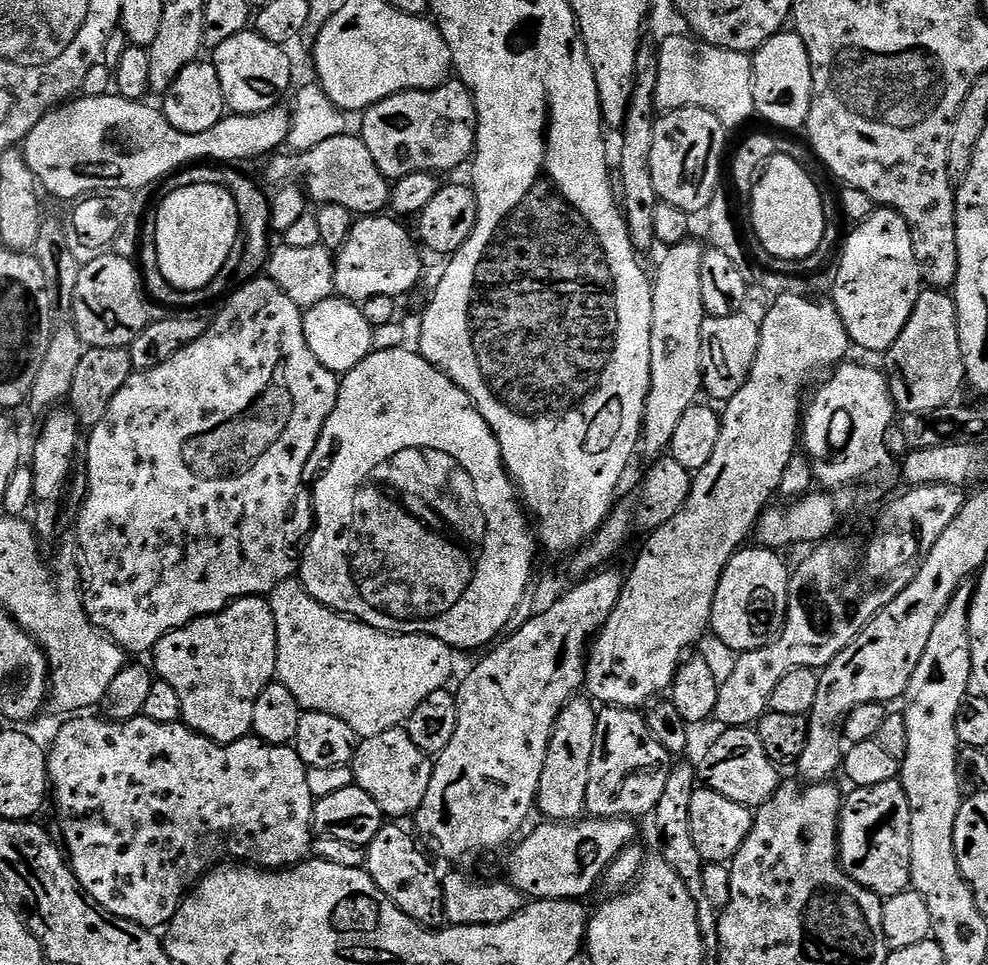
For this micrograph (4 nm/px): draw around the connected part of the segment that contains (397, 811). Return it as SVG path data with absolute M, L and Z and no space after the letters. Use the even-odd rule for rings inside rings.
M407 727L382 730L382 734L363 737L357 743L356 756L351 762L355 787L366 790L374 802L384 811L385 817L411 817L422 806L426 790L430 790L430 778L434 760L427 752L414 746Z

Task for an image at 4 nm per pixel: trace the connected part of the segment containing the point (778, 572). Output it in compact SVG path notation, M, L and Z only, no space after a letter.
M745 546L732 555L724 568L714 594L710 632L738 654L766 647L784 628L790 568L780 556L779 551L770 548Z

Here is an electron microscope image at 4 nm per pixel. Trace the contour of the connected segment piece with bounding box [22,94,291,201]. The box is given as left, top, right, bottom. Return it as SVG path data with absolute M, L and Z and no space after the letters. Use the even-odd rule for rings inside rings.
M109 94L107 96L86 96L81 95L79 98L73 98L60 105L59 108L54 108L48 112L43 118L42 122L38 122L38 126L34 126L34 130L30 130L30 134L24 140L22 145L22 151L24 154L24 161L30 166L30 170L37 178L39 187L43 189L45 193L49 192L52 196L57 196L60 200L72 200L83 197L85 194L100 194L103 188L112 188L111 190L137 190L144 186L150 186L160 182L160 179L171 177L172 173L195 163L194 160L200 160L199 162L215 162L218 164L236 164L238 160L252 160L260 156L267 157L274 151L281 149L288 140L289 126L291 124L291 113L282 106L271 108L270 111L262 111L256 115L240 115L228 114L218 123L215 123L208 130L204 130L201 134L186 134L184 131L174 129L174 126L170 126L170 122L164 117L163 111L151 108L147 102L141 102L139 100L127 100L126 97L122 97L119 94Z

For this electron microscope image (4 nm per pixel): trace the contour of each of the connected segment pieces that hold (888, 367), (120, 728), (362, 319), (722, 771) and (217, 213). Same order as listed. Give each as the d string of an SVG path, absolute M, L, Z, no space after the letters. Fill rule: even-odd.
M944 290L921 291L910 322L906 322L902 334L883 353L882 360L888 389L901 413L922 414L926 410L949 407L959 397L956 395L960 387L966 384L955 299Z
M80 714L75 718L65 719L63 721L65 724L57 730L56 737L52 740L52 749L49 747L46 752L48 779L51 799L53 801L56 799L56 816L60 819L60 832L64 835L62 844L72 865L72 873L76 875L78 882L82 882L86 894L90 894L94 902L98 902L98 906L110 910L110 914L126 918L149 930L160 930L172 921L193 885L221 862L231 861L228 860L231 856L236 859L233 861L247 862L265 870L284 870L301 863L309 855L310 845L314 839L312 826L314 801L308 785L308 768L301 762L295 747L267 744L255 734L246 735L238 742L216 744L183 722L159 724L146 719L142 714L132 720L114 722L105 720L99 715L96 715L97 717L90 715L94 714Z
M333 294L314 306L303 309L302 330L306 334L306 346L314 353L314 358L326 366L326 370L343 374L354 370L358 362L362 362L373 352L373 327L366 320L366 314L359 303L342 300Z
M755 727L725 728L718 742L703 750L704 757L698 760L699 783L722 794L722 798L730 798L730 802L755 810L765 804L782 783L782 776L776 773L779 772L778 765L766 754Z
M193 182L190 186L172 188L169 193L156 212L156 264L160 267L160 276L181 294L207 289L207 284L227 266L228 259L231 256L233 259L237 251L242 236L238 206L221 184Z

